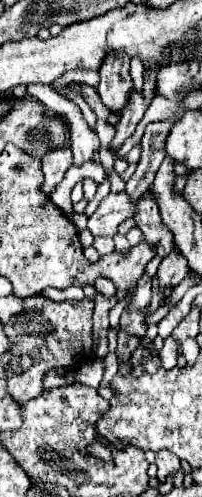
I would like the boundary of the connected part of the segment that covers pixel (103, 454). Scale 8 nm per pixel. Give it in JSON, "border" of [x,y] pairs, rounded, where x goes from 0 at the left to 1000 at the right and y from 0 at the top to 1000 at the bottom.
{"border":[[[455,889],[455,897],[436,897],[436,913],[485,922],[485,926],[505,926],[505,930],[535,930],[554,922],[545,905],[515,893],[495,893],[495,889]]]}

